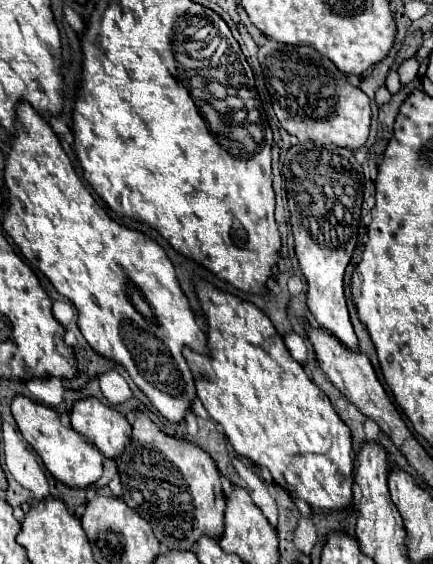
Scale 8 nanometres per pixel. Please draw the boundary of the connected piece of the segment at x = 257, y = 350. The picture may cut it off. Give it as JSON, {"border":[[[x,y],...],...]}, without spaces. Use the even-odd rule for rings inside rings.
{"border":[[[196,281],[198,299],[208,319],[208,349],[210,355],[200,355],[184,349],[184,357],[196,377],[198,399],[210,417],[222,425],[234,451],[250,459],[258,467],[266,467],[280,487],[292,497],[304,499],[314,509],[346,509],[352,503],[354,461],[352,437],[348,425],[336,415],[328,397],[308,379],[300,363],[288,353],[282,335],[276,333],[270,319],[252,303],[214,289],[206,281]]]}

